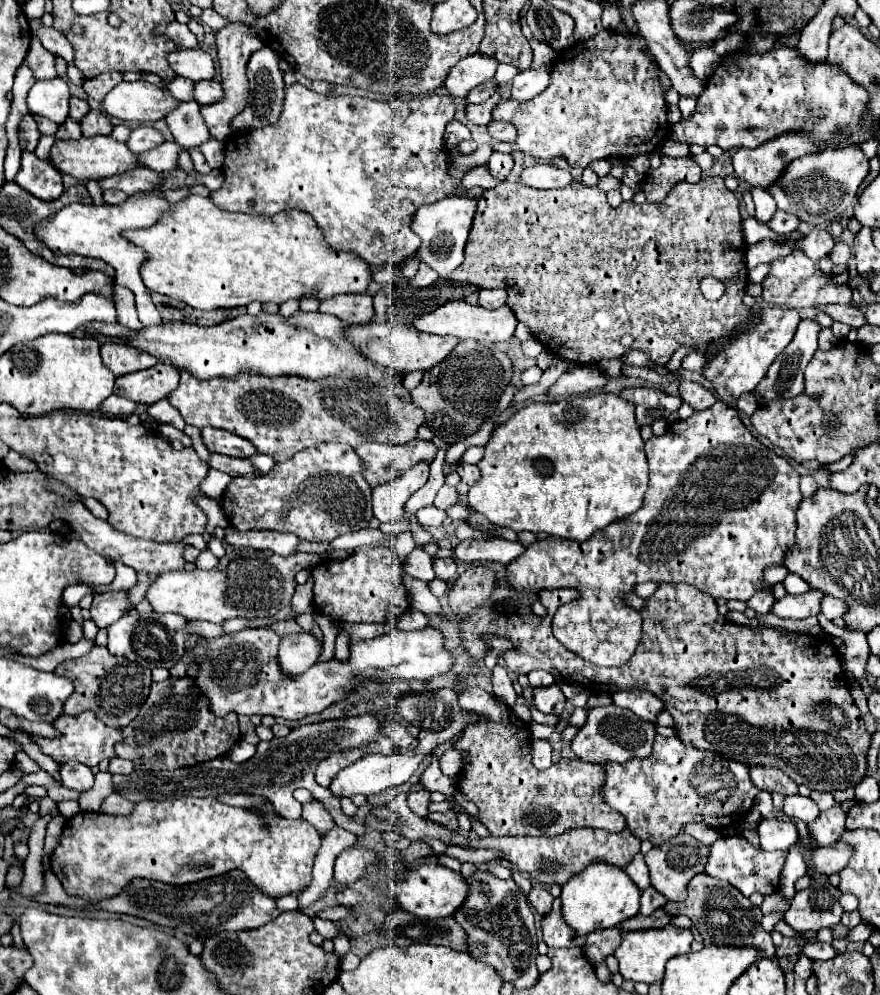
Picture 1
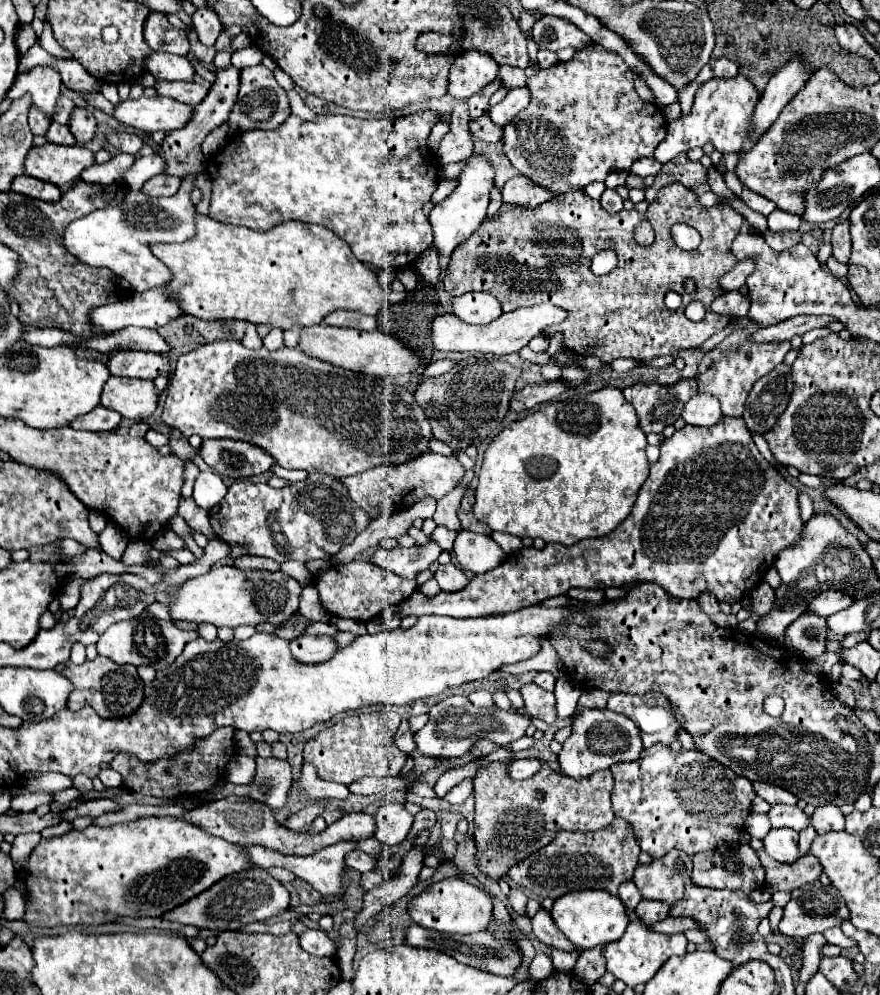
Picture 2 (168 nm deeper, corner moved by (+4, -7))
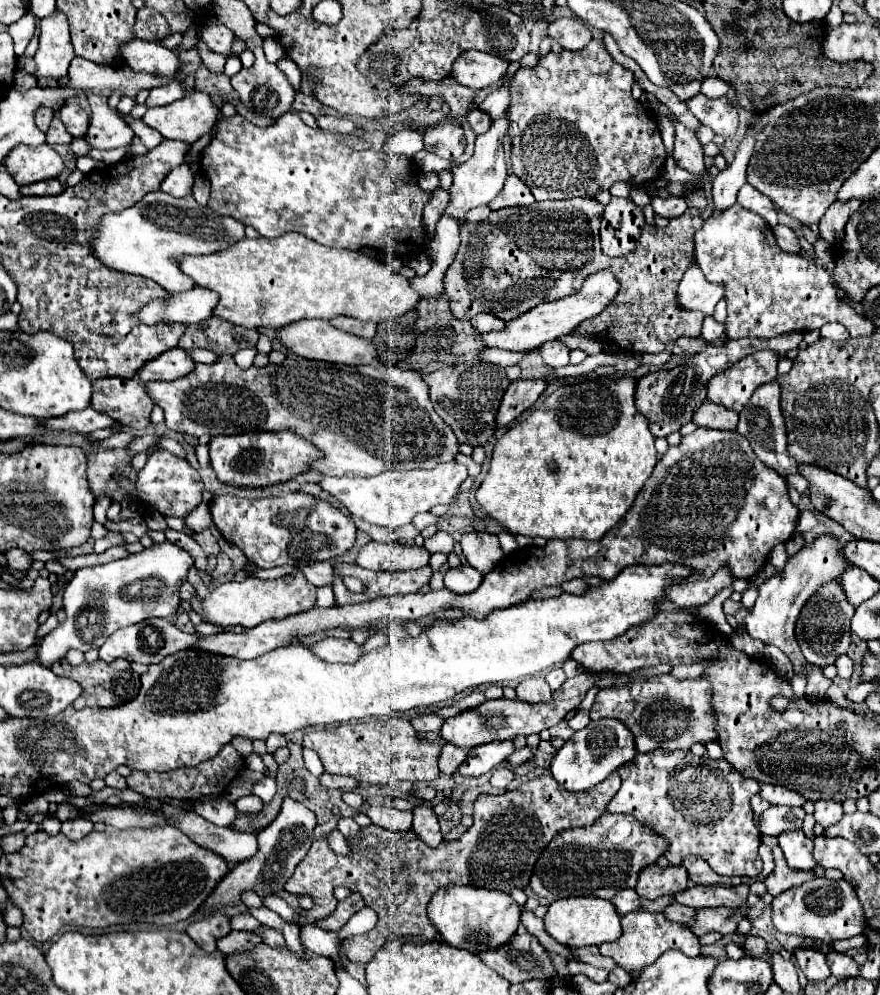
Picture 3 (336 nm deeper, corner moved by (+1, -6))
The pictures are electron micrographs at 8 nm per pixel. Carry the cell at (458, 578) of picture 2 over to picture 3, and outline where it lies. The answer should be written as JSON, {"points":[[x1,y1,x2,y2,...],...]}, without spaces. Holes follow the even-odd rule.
{"points":[[469,565,451,567,445,573,445,587,451,589,453,593,471,593,481,585,481,581,483,581,483,575]]}

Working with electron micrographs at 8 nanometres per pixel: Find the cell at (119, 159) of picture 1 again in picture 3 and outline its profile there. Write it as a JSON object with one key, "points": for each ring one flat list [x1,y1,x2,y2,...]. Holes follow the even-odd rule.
{"points":[[47,143,37,147,17,145,5,157,5,163,7,163,7,171,15,177,19,185,55,179,65,169,65,159]]}

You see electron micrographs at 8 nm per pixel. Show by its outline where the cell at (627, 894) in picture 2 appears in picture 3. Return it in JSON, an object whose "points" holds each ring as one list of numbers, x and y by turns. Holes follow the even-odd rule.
{"points":[[623,889,613,897,613,905,615,909,623,915,621,917,621,925,623,925,623,935,621,939,607,943,607,945,599,945,601,955,611,957,621,969,625,969,629,975,639,975,647,965,655,963,667,949,675,947,679,951,683,951,687,957,697,957,699,955,699,939,695,933,691,933,687,927,679,925,679,923,671,923,663,917,663,913,649,913,649,911,637,911,641,907,639,903,639,895,635,893,635,889]]}

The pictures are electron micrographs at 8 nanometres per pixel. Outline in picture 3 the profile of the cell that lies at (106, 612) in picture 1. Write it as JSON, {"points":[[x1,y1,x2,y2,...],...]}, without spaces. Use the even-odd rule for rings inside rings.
{"points":[[165,541,125,559,77,569,63,593,63,609,67,611,67,619,51,633,37,639,35,663,51,667,55,661,63,659,69,649,79,649,83,653,99,649,103,641,121,627,149,617,171,617,181,603,179,585,187,577,187,569,191,565,193,559,187,551,179,549,171,541]]}

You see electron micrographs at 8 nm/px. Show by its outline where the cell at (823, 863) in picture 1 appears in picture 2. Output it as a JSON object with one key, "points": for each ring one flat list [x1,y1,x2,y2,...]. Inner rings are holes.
{"points":[[764,850,758,852,762,866,766,868,766,888,768,892,792,892,796,888,800,888,802,884,810,884,816,882,822,874,820,870,820,862,816,862,816,858,812,858,810,854,802,856,798,862,794,864,782,864,776,862,774,858,770,858]]}

